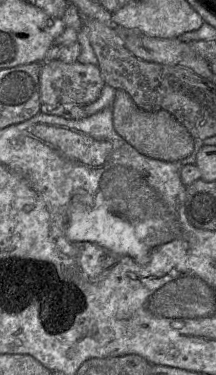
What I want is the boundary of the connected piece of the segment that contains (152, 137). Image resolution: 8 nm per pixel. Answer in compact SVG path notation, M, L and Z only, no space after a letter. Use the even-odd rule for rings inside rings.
M122 90L115 91L111 107L115 132L141 154L165 162L179 162L188 157L194 149L194 138L187 129L166 111L147 112L133 102L132 98Z

